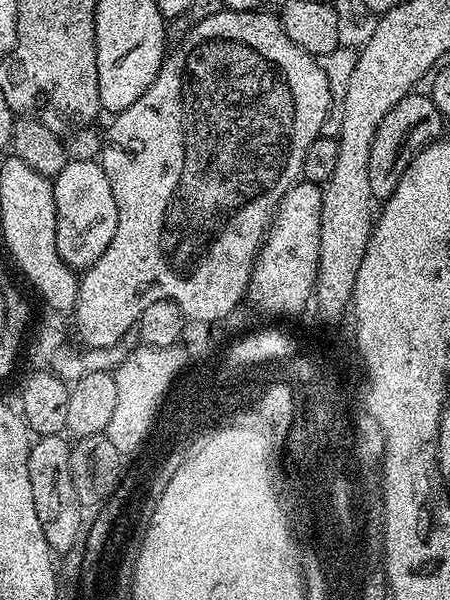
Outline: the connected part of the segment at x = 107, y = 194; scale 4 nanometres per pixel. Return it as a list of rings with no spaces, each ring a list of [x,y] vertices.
[[[72,161],[53,179],[54,205],[57,207],[58,254],[68,266],[84,269],[104,253],[116,233],[117,209],[109,179],[102,164],[94,161]]]

